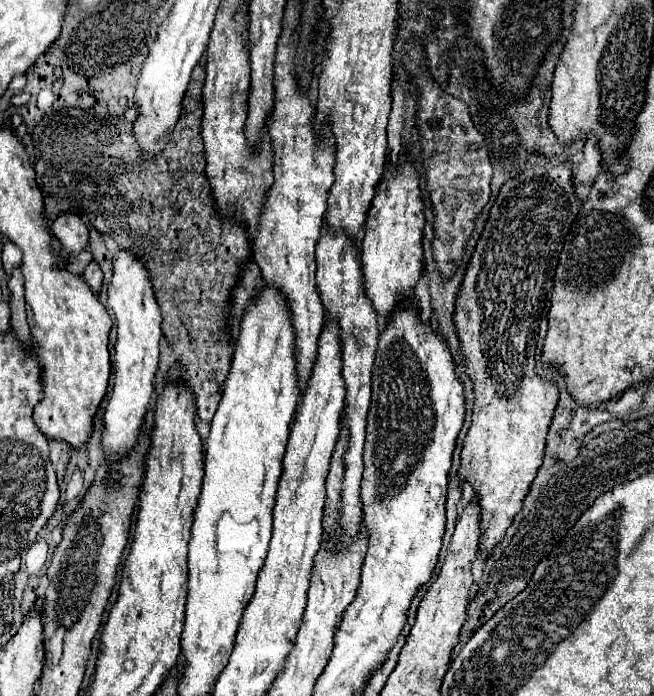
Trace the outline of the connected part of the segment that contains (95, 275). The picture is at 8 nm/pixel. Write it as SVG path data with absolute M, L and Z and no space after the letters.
M92 260L92 262L86 266L86 270L84 270L82 278L86 280L86 284L90 286L90 290L92 290L94 294L100 294L100 288L102 288L102 278L104 278L104 274L102 274L100 266L98 266L94 260Z

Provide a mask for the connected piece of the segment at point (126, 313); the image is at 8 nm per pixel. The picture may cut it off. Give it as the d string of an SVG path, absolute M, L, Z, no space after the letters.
M118 248L118 252L112 258L112 280L108 284L108 304L116 316L118 338L116 338L116 358L114 358L114 388L104 414L106 430L102 432L102 446L106 450L106 458L116 462L120 456L128 454L130 448L136 444L140 436L140 426L144 422L142 418L150 410L150 400L154 396L152 384L158 370L158 354L160 354L160 338L162 338L160 308L154 296L154 288L150 284L150 272L146 272L146 266L142 264L142 260L138 260L138 256L134 256L134 252L126 252L124 248Z

